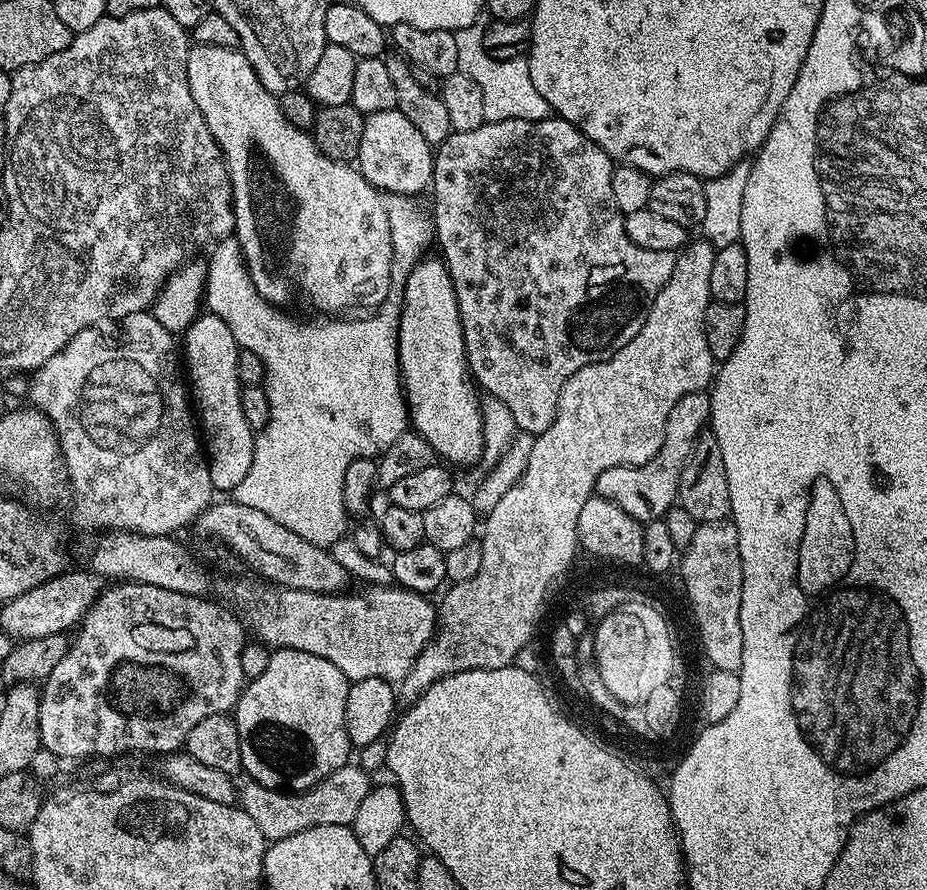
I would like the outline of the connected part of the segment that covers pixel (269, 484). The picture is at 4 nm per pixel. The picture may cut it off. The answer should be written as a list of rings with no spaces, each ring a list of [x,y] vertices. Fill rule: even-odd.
[[[225,238],[219,241],[211,249],[211,252],[212,257],[206,260],[208,277],[204,283],[204,304],[209,313],[220,308],[220,313],[216,316],[222,318],[222,322],[226,322],[226,326],[230,326],[230,334],[234,334],[241,349],[258,354],[258,358],[262,358],[262,366],[264,367],[262,387],[270,402],[270,422],[266,422],[262,431],[255,433],[254,462],[250,462],[250,471],[246,473],[246,478],[242,478],[241,484],[231,492],[231,499],[238,501],[242,506],[250,506],[250,510],[262,510],[262,514],[274,518],[274,522],[282,522],[282,526],[286,526],[286,530],[294,530],[294,534],[306,538],[306,542],[319,548],[331,549],[333,544],[345,539],[350,528],[350,523],[348,524],[350,513],[345,510],[342,498],[342,478],[346,478],[346,466],[350,466],[350,462],[354,462],[358,458],[379,458],[391,446],[394,438],[398,438],[410,428],[410,409],[408,401],[404,398],[404,385],[400,379],[400,345],[395,342],[368,344],[371,342],[372,336],[384,336],[388,331],[389,335],[394,328],[393,321],[391,324],[384,316],[376,316],[373,320],[348,320],[352,318],[295,320],[294,317],[287,316],[284,310],[281,310],[277,305],[262,298],[262,294],[258,294],[258,290],[248,273],[248,267],[244,264],[244,255],[240,244],[235,238]]]

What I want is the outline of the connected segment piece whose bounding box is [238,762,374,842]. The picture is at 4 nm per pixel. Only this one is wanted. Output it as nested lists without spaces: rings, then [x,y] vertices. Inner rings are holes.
[[[349,762],[304,792],[279,792],[261,784],[248,782],[241,792],[239,789],[238,807],[250,814],[250,818],[254,818],[254,823],[258,830],[262,830],[265,841],[281,840],[290,838],[290,834],[310,830],[310,826],[351,825],[362,800],[374,787],[373,781],[368,780],[371,780],[369,773]]]

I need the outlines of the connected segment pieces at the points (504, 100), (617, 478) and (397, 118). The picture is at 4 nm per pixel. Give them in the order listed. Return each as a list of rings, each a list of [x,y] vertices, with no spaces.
[[[479,23],[469,28],[459,28],[456,33],[458,42],[458,66],[462,74],[474,78],[482,90],[482,103],[486,109],[485,121],[490,120],[546,120],[550,109],[546,98],[538,94],[534,82],[530,82],[530,66],[524,56],[499,60],[490,58],[484,52],[483,29]]]
[[[707,391],[691,392],[678,398],[674,410],[670,410],[670,418],[666,418],[666,434],[658,454],[654,454],[654,458],[645,464],[611,468],[598,474],[595,495],[614,502],[614,506],[622,506],[622,510],[626,510],[630,518],[639,520],[641,525],[664,519],[665,514],[677,503],[680,475],[694,450],[694,442],[709,423],[711,401],[712,397]]]
[[[395,107],[390,110],[378,110],[378,114],[370,114],[364,117],[364,125],[362,126],[362,146],[358,146],[358,158],[355,163],[358,165],[358,170],[365,176],[372,184],[373,188],[379,190],[381,193],[389,194],[393,192],[396,196],[416,196],[420,191],[427,189],[432,182],[432,158],[434,155],[433,145],[426,142],[426,138],[422,138],[422,134],[418,134],[418,130],[414,130],[410,118],[406,118],[406,114],[402,114],[400,109]]]

